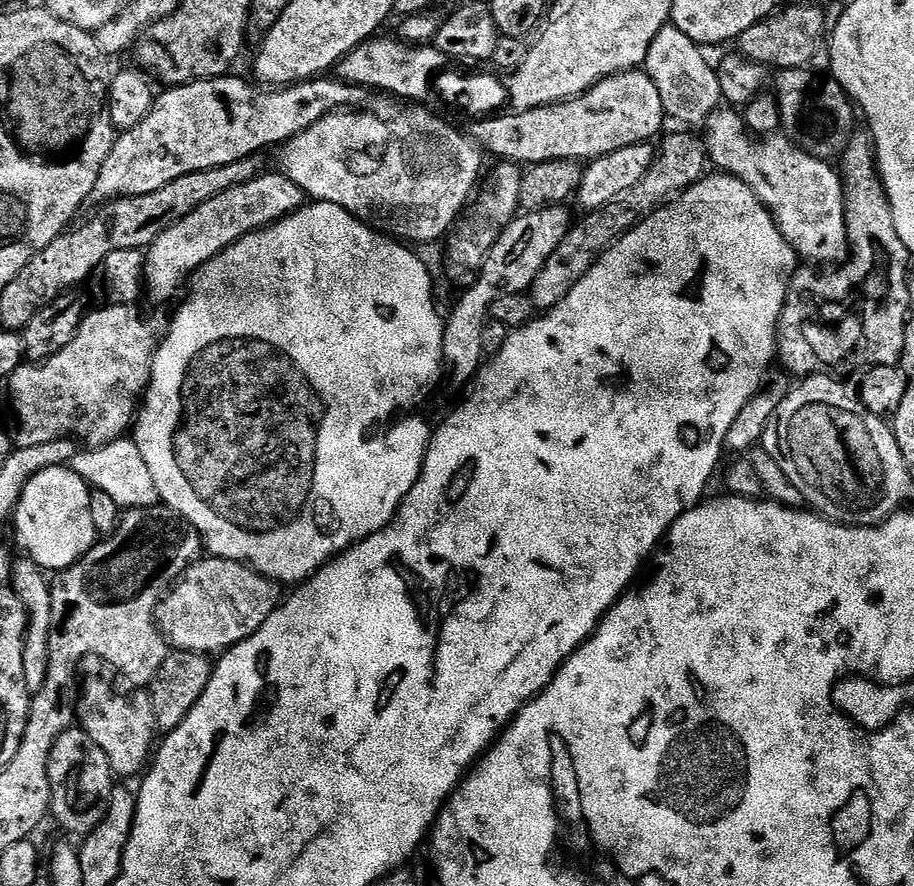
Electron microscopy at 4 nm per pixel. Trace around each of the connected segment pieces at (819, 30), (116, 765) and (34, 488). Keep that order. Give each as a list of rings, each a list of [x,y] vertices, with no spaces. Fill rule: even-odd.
[[[800,4],[797,8],[787,8],[787,6],[781,7],[779,11],[775,14],[768,17],[767,20],[763,20],[762,22],[758,22],[754,26],[750,26],[750,30],[746,30],[746,34],[742,34],[738,41],[738,52],[739,55],[745,56],[748,60],[753,60],[756,64],[764,65],[765,69],[768,70],[783,70],[786,68],[808,68],[811,65],[811,60],[815,58],[816,55],[819,54],[820,51],[825,51],[826,41],[830,36],[830,20],[828,24],[828,16],[823,12],[822,9],[819,8],[816,4]]]
[[[100,684],[86,689],[84,697],[78,700],[79,727],[102,748],[106,758],[110,758],[110,766],[117,777],[139,777],[154,752],[152,739],[158,733],[158,712],[151,695],[144,690],[139,692],[142,693],[138,696],[115,696],[106,685]]]
[[[50,466],[34,473],[22,490],[14,515],[21,553],[48,574],[65,572],[80,561],[98,542],[90,514],[92,493],[90,485],[71,466]]]

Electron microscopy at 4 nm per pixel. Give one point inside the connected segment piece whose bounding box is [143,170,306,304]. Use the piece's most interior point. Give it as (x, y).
(189, 245)

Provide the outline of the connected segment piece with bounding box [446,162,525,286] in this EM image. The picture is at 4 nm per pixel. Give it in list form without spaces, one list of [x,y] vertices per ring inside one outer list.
[[[500,162],[495,166],[497,168],[492,173],[489,171],[486,176],[488,189],[475,197],[475,203],[467,209],[466,215],[455,225],[454,231],[446,240],[446,271],[448,270],[449,278],[456,284],[475,284],[476,277],[480,275],[480,267],[486,262],[494,242],[498,242],[500,235],[512,224],[522,208],[520,195],[525,173],[521,165]]]

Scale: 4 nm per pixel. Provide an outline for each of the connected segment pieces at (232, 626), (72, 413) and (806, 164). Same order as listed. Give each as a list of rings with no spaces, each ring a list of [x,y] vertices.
[[[202,558],[191,564],[156,609],[164,639],[177,651],[213,654],[252,637],[282,603],[276,581],[238,560]]]
[[[109,303],[108,308],[97,312],[89,311],[73,336],[73,340],[50,359],[40,363],[25,362],[14,374],[7,377],[8,392],[12,395],[12,408],[20,429],[14,432],[14,440],[19,447],[42,446],[43,443],[73,440],[83,442],[93,448],[100,448],[121,439],[124,432],[133,427],[140,411],[144,394],[148,390],[148,379],[152,369],[152,359],[156,347],[166,331],[166,320],[151,316],[136,308],[135,303]]]
[[[718,110],[706,125],[709,161],[715,167],[717,164],[721,173],[737,176],[754,190],[801,261],[816,266],[836,266],[847,261],[850,255],[848,214],[844,208],[841,173],[829,161],[804,152],[799,143],[783,140],[783,135],[753,136],[739,111],[724,111]]]

